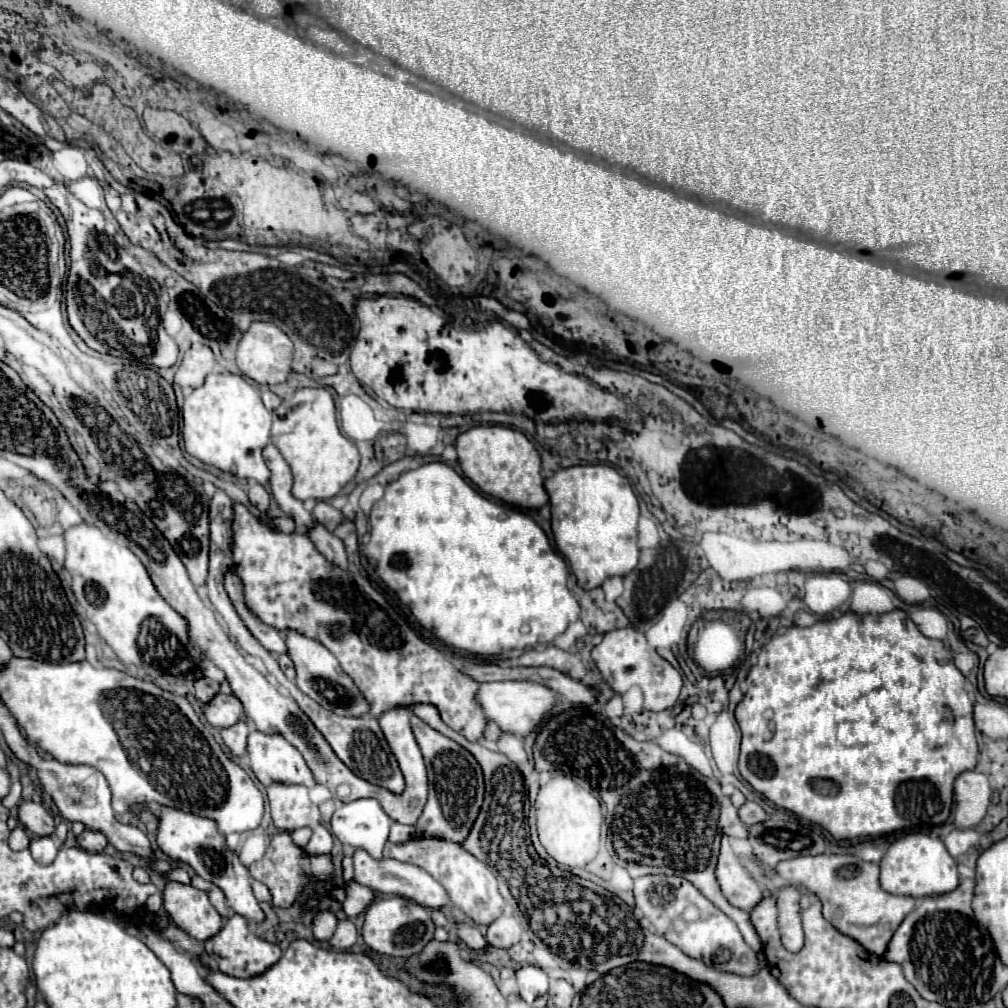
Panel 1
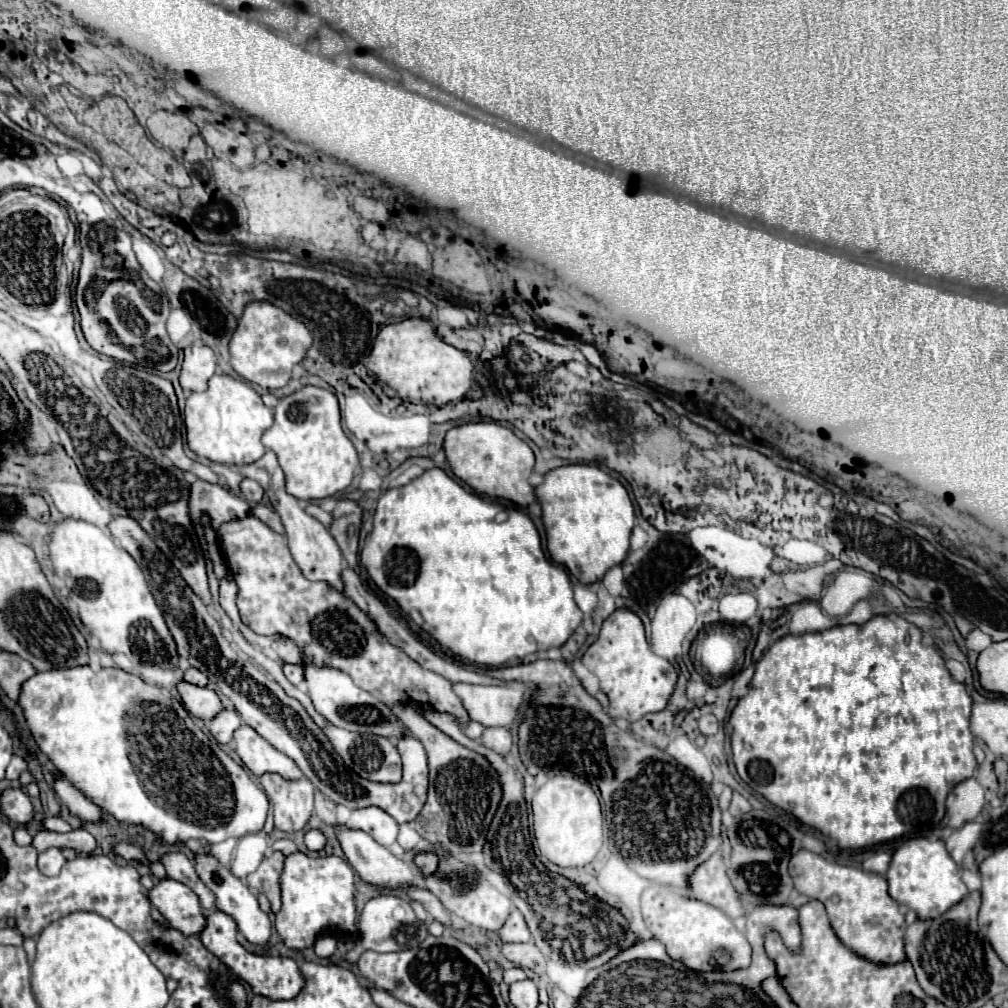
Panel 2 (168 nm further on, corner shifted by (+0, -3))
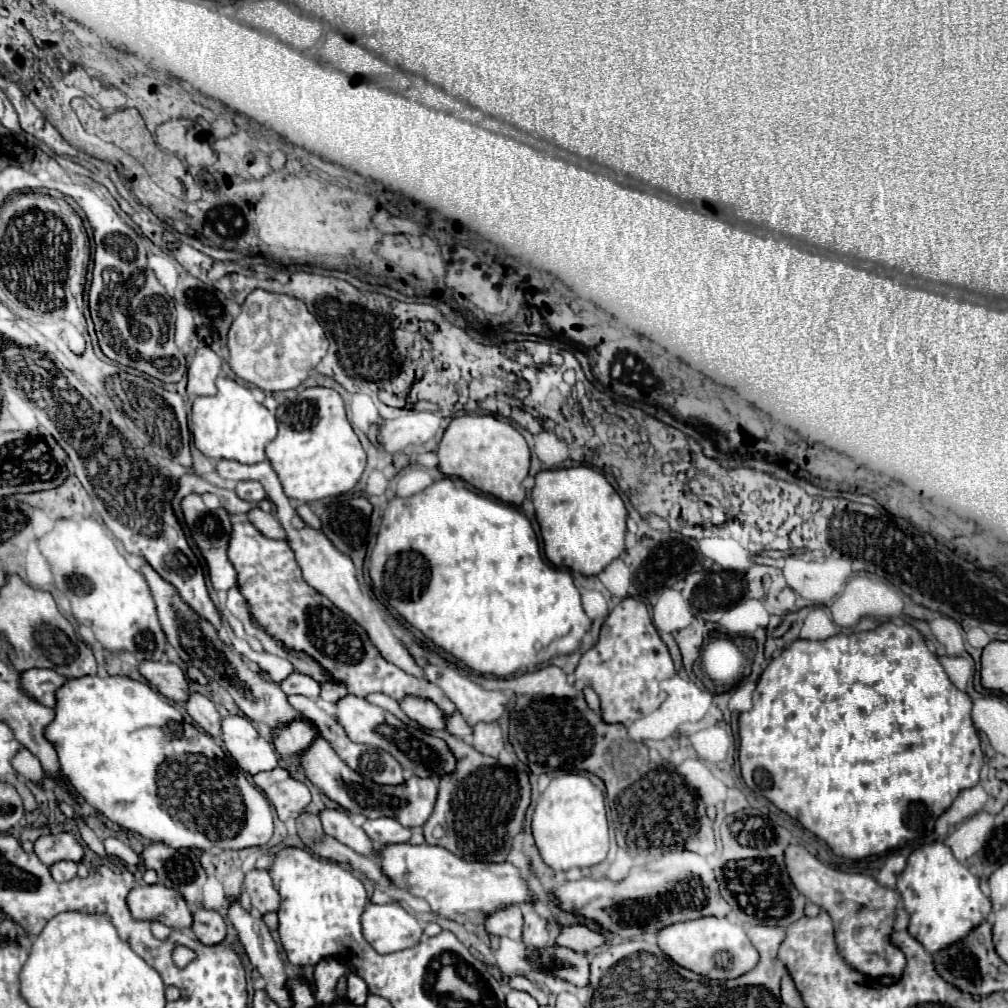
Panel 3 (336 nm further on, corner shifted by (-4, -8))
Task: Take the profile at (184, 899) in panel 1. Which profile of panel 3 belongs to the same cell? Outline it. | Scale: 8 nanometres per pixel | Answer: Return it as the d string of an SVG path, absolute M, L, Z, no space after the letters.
M138 885L128 895L128 907L134 919L160 921L170 929L190 929L192 911L178 891L164 885Z

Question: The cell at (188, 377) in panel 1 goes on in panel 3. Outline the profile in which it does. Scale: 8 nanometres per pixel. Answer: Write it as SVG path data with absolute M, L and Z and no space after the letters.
M210 347L198 349L188 367L188 395L216 395L214 381L220 367L222 359Z

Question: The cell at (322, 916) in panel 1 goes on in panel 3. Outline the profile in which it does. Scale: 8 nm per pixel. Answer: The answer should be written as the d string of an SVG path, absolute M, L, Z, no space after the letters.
M326 957L316 965L314 971L314 979L316 979L316 1001L318 1003L332 1003L338 999L338 995L334 993L336 981L346 973L346 967L342 961L334 959L334 957Z

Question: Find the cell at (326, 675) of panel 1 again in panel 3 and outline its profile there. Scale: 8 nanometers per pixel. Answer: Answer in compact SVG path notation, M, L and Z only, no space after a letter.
M348 695L348 697L338 699L334 703L334 707L336 707L338 723L342 725L342 729L346 731L346 735L354 743L380 747L380 749L392 753L398 759L398 763L404 767L406 773L414 773L418 777L428 777L428 775L442 775L442 773L454 771L456 759L454 759L454 755L450 753L448 745L442 739L432 737L432 735L424 733L422 729L404 725L398 717L390 715L382 707L376 707L376 705L368 703L364 697Z

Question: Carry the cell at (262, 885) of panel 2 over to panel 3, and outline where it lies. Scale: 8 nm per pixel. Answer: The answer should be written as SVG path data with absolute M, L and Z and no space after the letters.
M252 870L246 873L246 893L252 899L252 907L256 907L262 915L270 911L278 911L281 897L274 888L268 870Z

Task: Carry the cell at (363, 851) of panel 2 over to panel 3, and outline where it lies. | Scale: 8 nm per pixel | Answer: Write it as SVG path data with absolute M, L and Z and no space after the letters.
M324 809L320 813L320 821L322 821L324 831L330 837L334 837L336 841L348 845L356 853L366 855L366 857L378 857L380 855L378 847L370 841L370 837L364 833L364 829L352 825L348 813L336 811L336 809Z

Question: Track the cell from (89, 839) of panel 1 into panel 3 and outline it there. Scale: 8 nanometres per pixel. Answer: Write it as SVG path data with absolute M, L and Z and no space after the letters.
M58 833L58 835L42 835L34 843L34 851L44 865L52 865L56 861L80 861L84 857L84 845L76 841L72 833Z

